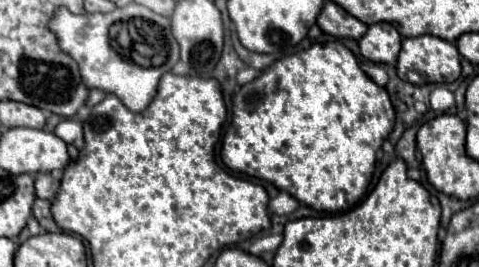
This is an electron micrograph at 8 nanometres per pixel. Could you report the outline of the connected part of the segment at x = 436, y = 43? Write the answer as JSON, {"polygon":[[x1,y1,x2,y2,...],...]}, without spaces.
{"polygon":[[416,36,416,38,404,38,402,50,398,56,398,76,410,84,422,86,422,84,450,84,454,82,462,68,460,68,460,52,452,42,446,42,436,36]]}

